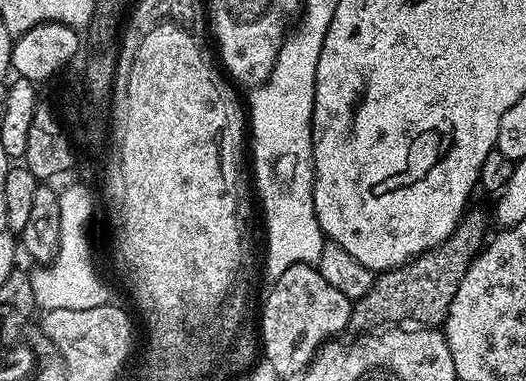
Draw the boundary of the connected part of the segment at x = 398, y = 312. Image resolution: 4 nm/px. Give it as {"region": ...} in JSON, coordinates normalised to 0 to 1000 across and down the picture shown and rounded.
{"region":[[[903,543],[892,546],[876,570],[867,604],[833,648],[797,664],[768,696],[728,709],[709,735],[700,772],[671,798],[667,861],[700,869],[732,848],[842,856],[844,829],[850,827],[856,795],[871,764],[871,743],[878,743],[878,722],[886,722],[894,690],[922,640],[920,609],[926,601],[928,580],[920,572],[918,554]]]}

